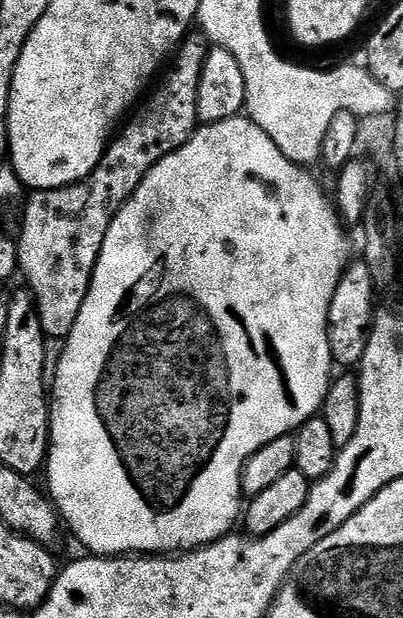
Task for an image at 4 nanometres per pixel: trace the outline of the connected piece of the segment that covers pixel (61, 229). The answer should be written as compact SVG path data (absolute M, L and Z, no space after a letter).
M202 40L190 41L183 41L178 47L172 61L157 79L156 85L145 95L141 105L129 115L125 125L111 137L100 164L85 182L77 182L55 190L35 190L29 195L30 199L29 197L25 199L27 202L22 210L22 231L16 234L17 273L20 278L22 274L23 280L27 282L23 283L34 296L34 309L38 311L40 328L47 338L64 340L72 332L76 316L88 296L88 288L102 251L104 236L108 232L110 221L117 216L120 207L136 192L136 188L146 179L146 174L151 168L160 160L164 160L164 156L179 150L200 125L196 112L196 92L208 46Z

